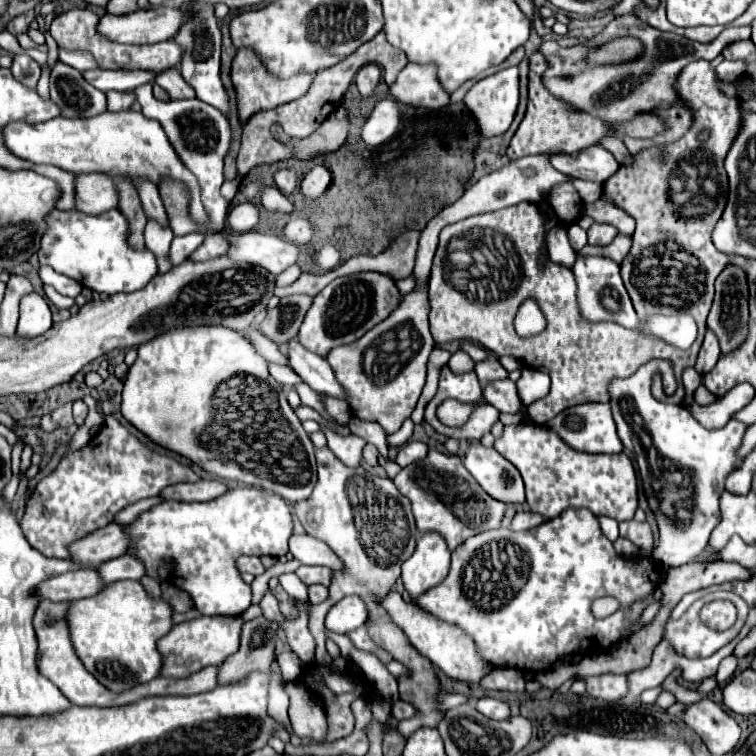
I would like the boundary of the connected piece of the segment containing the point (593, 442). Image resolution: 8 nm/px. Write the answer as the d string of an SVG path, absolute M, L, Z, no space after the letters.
M587 402L587 404L579 404L579 406L571 406L567 410L563 410L561 414L557 414L555 418L551 418L545 424L551 432L555 432L565 444L569 444L573 450L579 452L589 452L589 454L611 454L611 452L621 452L623 444L617 436L615 430L615 422L613 422L613 414L609 404L595 404L595 402Z

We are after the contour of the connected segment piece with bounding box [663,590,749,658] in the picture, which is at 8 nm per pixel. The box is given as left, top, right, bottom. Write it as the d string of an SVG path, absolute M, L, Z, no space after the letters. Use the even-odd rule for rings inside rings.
M719 590L719 592L715 592L715 594L707 594L707 596L703 596L703 598L699 598L690 609L688 609L685 614L683 614L683 618L679 618L679 620L667 620L665 622L665 626L663 626L663 640L667 640L669 644L671 644L671 648L677 652L677 654L681 654L681 656L685 656L685 658L707 658L707 656L711 656L713 652L717 652L721 646L725 646L727 642L731 642L737 634L739 634L739 630L743 628L743 624L745 624L745 618L747 618L747 604L745 604L745 600L741 600L735 592L723 592L723 590ZM719 598L725 598L725 600L735 600L735 606L737 606L737 622L729 628L729 630L725 630L725 632L715 632L715 630L711 630L711 628L707 628L703 622L701 622L700 618L700 610L703 604L707 604L707 602L711 602L711 600L719 600Z

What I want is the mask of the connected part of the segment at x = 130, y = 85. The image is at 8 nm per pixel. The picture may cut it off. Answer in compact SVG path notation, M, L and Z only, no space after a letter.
M93 68L83 72L83 78L91 82L101 92L109 90L135 90L141 84L153 82L155 72L147 70L103 70L103 68Z

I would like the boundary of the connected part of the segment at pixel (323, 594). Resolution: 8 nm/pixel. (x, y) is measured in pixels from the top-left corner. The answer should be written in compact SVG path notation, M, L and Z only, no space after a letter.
M313 584L313 586L309 586L309 602L311 604L319 604L319 602L323 602L325 598L327 598L327 588L325 586L321 586L321 584Z

